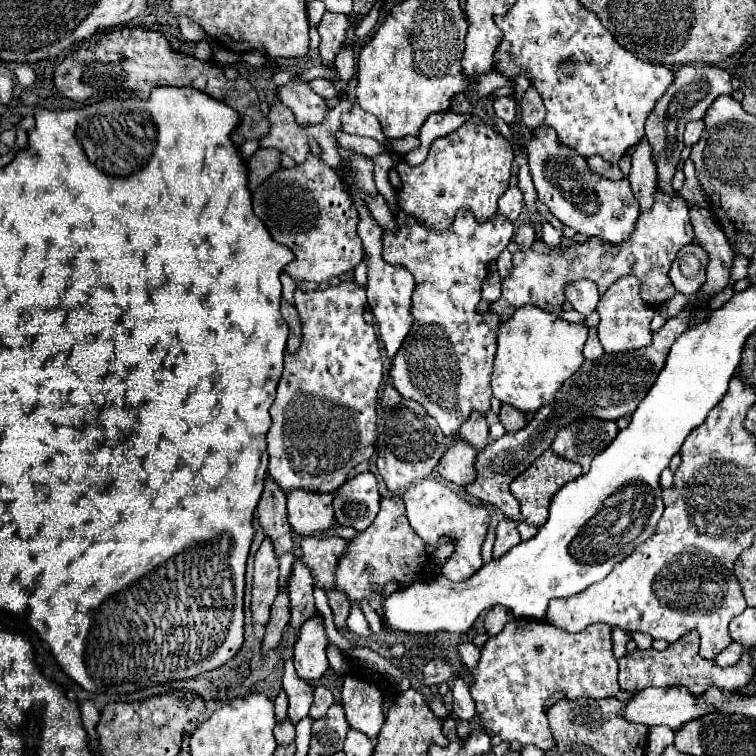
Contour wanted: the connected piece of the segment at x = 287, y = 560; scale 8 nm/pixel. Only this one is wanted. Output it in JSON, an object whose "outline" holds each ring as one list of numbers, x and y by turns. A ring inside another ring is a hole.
{"outline":[[284,552,279,559,279,569,282,574,279,574,279,588,282,588,284,582,288,578,288,572,290,572,290,566,294,564,294,554,292,552]]}

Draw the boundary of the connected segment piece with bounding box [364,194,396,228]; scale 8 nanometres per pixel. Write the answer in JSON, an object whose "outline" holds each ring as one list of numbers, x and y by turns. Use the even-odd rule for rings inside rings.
{"outline":[[364,194,364,204,368,206,372,218,382,226,382,228,396,228,396,222,394,222,394,214,390,212,384,196,368,196]]}

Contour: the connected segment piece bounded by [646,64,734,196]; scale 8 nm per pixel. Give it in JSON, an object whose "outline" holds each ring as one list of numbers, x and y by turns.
{"outline":[[688,64,674,72,672,84,664,92,664,96,656,100,656,106,646,120,646,140,650,142,650,146,654,150,654,164,658,168,658,184,666,194,676,196,674,188,670,186,670,180,676,172,676,164,678,164,680,152,684,148,684,140,682,140,684,126,688,124,688,120,702,120,706,110,718,96,732,94,732,92,734,90,730,86,730,74,718,66]]}

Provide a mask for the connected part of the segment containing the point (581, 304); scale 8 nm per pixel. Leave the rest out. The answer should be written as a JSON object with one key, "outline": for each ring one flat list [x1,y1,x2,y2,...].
{"outline":[[578,280,578,282,568,284,564,290,564,296,572,304,572,308,580,312,582,316,588,316,590,312,594,312,600,300,596,284,590,280]]}

